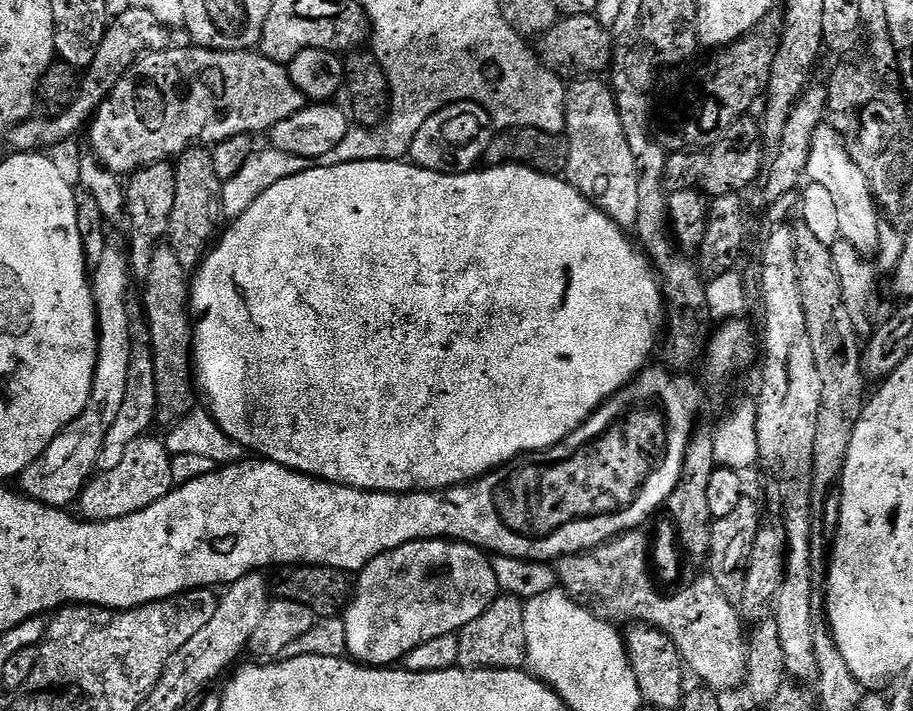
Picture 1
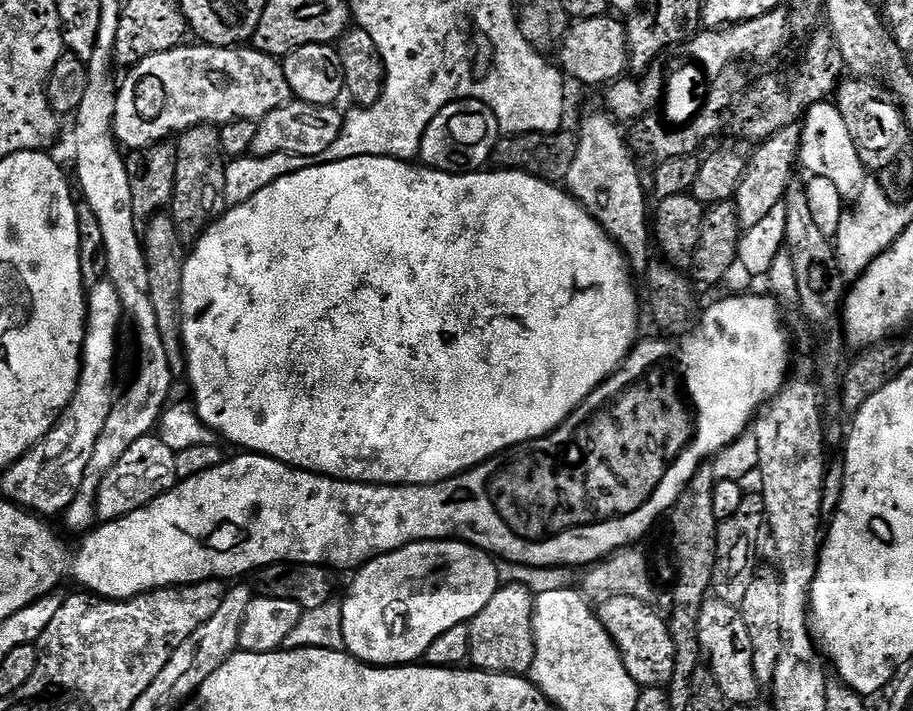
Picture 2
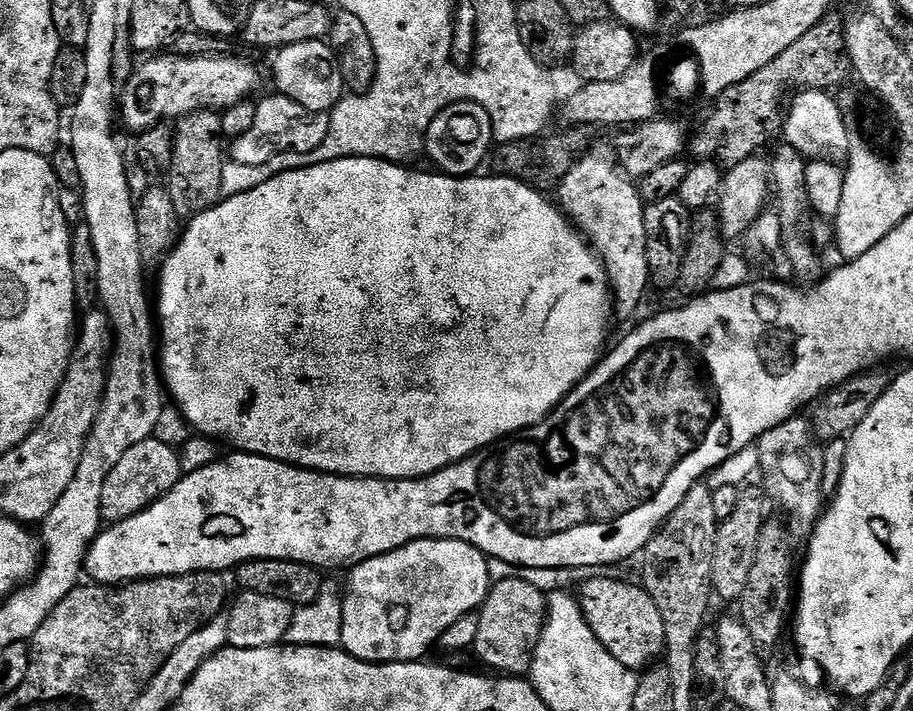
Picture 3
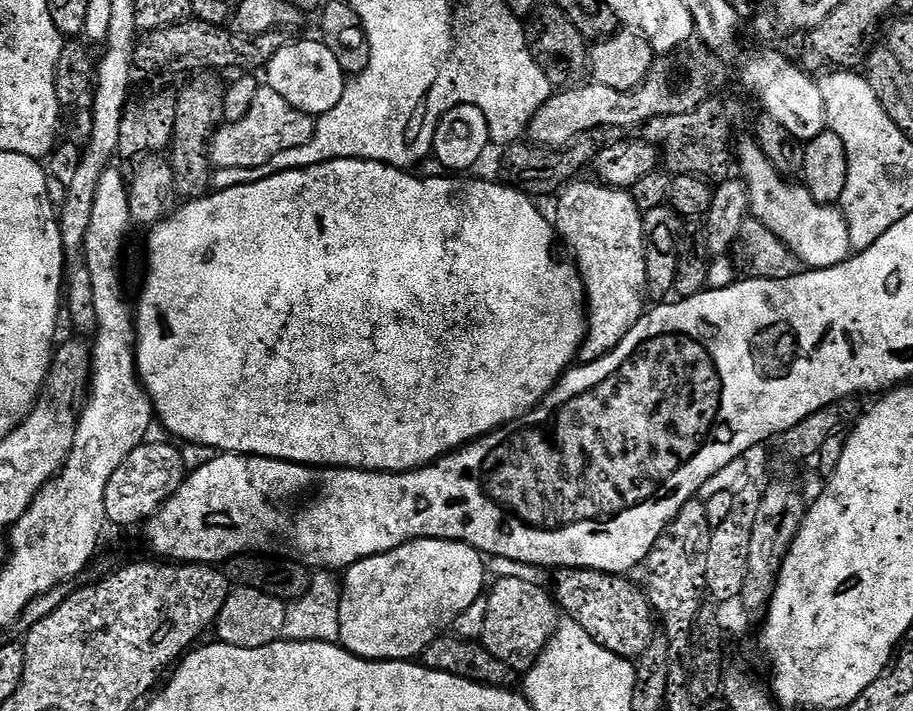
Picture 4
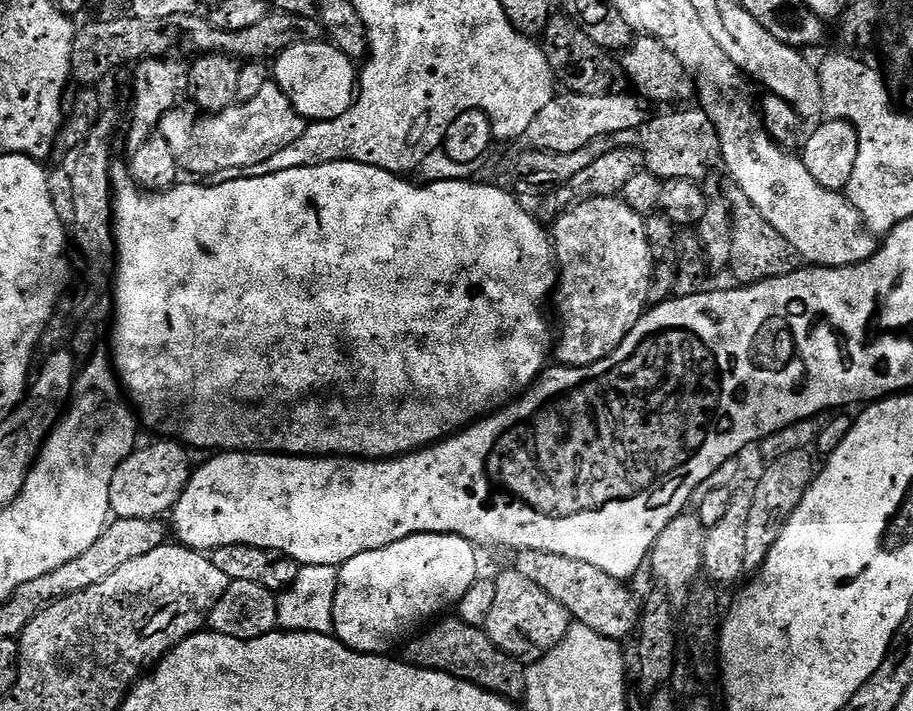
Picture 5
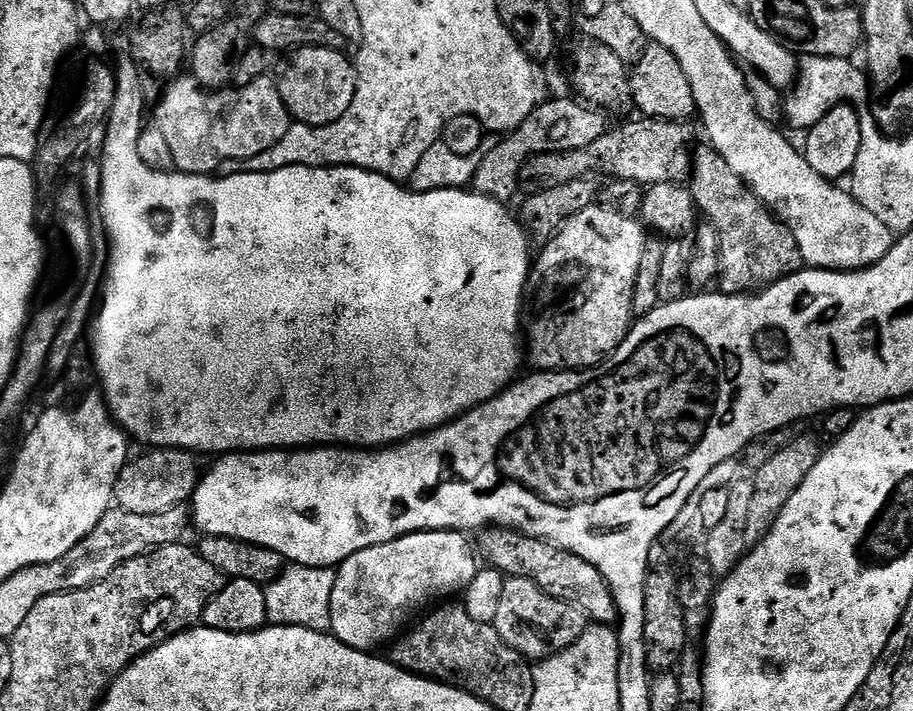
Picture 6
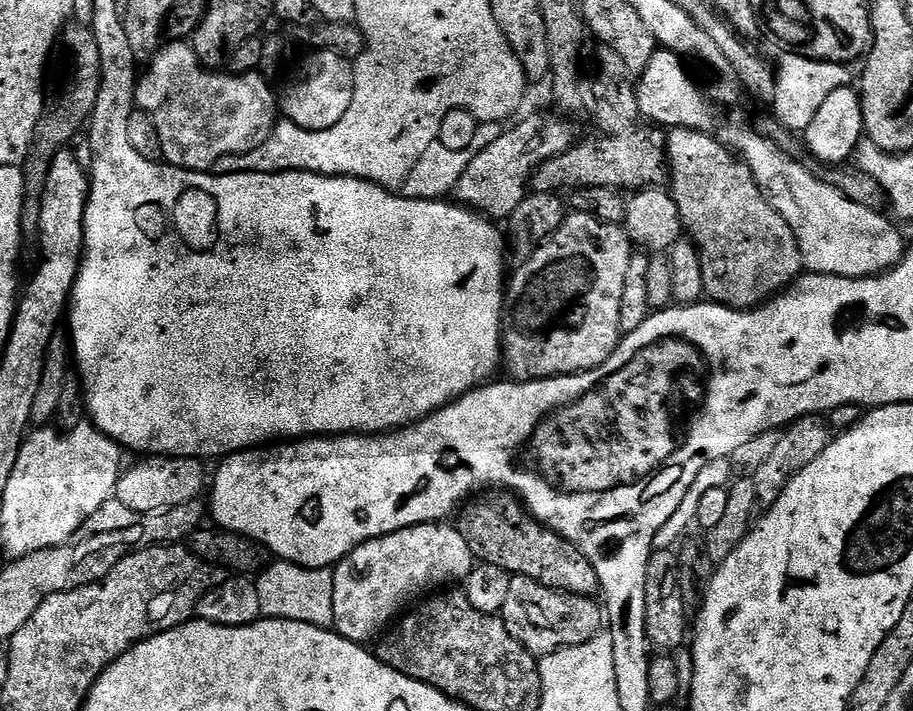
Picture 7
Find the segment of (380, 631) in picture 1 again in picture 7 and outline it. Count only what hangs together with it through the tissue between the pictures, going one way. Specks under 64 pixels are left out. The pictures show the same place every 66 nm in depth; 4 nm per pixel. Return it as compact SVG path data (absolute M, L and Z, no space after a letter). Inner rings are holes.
M444 522L419 524L379 536L358 546L335 565L332 573L335 631L348 640L375 641L409 607L411 600L421 599L423 592L455 585L452 584L455 580L467 580L474 567L472 551L459 527L448 526Z

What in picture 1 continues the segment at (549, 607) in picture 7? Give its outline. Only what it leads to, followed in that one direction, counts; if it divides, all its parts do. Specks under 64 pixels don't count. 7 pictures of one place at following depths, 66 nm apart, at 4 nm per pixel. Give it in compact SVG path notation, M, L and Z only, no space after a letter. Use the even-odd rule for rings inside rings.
M497 595L488 607L474 622L461 628L458 635L458 665L461 668L518 668L523 669L528 662L526 650L526 622L524 621L525 601L516 596Z

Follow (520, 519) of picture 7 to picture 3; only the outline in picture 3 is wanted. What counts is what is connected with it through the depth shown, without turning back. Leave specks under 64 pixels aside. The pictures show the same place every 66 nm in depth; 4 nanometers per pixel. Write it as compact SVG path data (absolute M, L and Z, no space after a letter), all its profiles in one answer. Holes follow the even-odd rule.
M611 575L593 578L578 588L578 601L582 614L594 630L598 642L630 670L643 670L659 661L664 655L664 627L662 614L654 606L654 598L639 583L627 584L612 580Z

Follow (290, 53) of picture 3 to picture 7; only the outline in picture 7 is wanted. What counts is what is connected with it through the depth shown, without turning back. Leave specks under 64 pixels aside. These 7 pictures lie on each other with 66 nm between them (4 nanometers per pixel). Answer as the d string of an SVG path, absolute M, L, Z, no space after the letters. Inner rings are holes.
M323 50L315 53L316 57L308 64L304 77L297 84L292 84L285 90L284 96L279 97L278 104L289 121L297 124L299 128L305 128L311 132L318 130L330 130L342 122L342 118L350 110L354 90L356 89L356 77L354 68L344 57L336 52Z

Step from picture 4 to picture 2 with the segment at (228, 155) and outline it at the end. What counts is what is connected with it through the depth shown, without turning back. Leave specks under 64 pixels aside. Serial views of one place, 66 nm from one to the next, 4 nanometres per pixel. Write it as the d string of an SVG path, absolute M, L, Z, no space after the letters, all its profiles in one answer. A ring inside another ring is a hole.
M298 99L266 114L257 123L257 136L250 149L254 156L277 156L290 154L305 158L323 157L326 150L332 149L344 125L344 116L339 107L330 104L307 104Z

